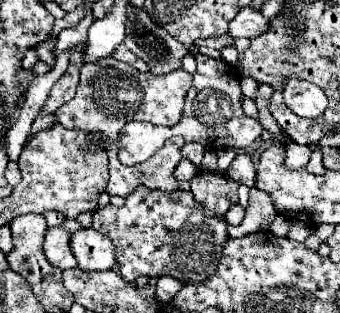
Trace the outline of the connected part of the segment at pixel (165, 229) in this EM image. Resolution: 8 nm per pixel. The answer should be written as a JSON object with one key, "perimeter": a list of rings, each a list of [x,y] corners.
{"perimeter":[[[140,185],[122,207],[106,205],[102,209],[94,211],[92,227],[112,239],[116,245],[116,263],[120,275],[134,283],[140,275],[146,277],[162,277],[172,275],[180,279],[182,283],[192,283],[200,279],[208,279],[212,271],[216,271],[216,263],[220,263],[220,247],[224,245],[226,227],[228,223],[220,223],[218,219],[204,219],[200,211],[196,211],[196,203],[192,203],[190,191],[174,191],[174,193],[162,193],[162,191],[148,191],[148,187]]]}

